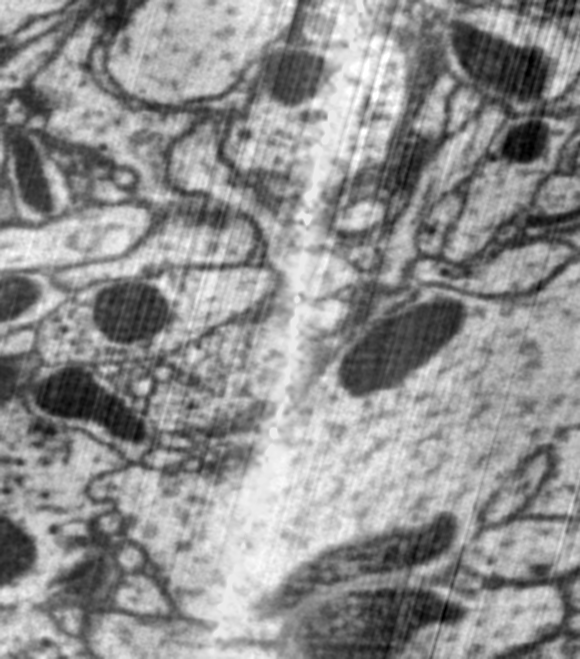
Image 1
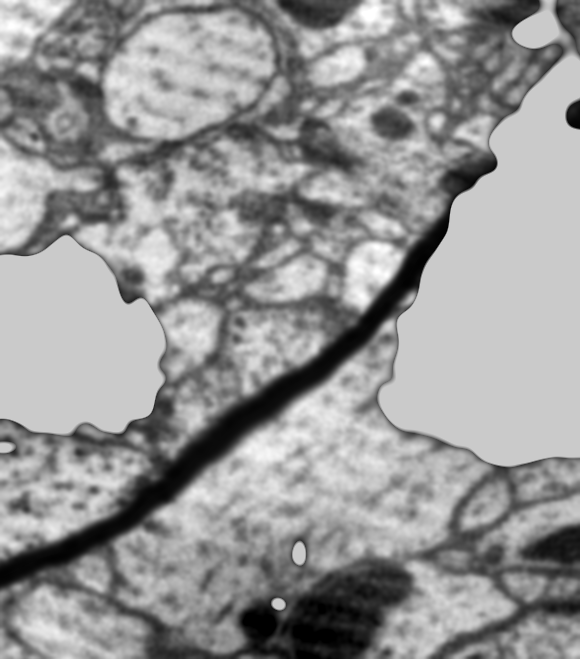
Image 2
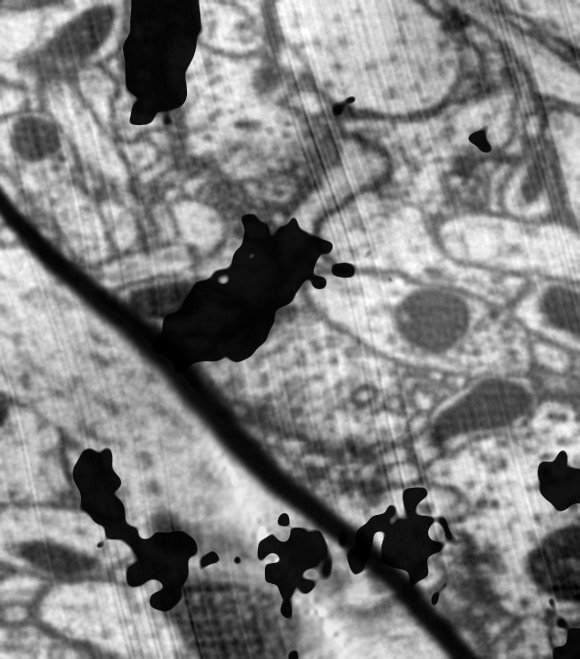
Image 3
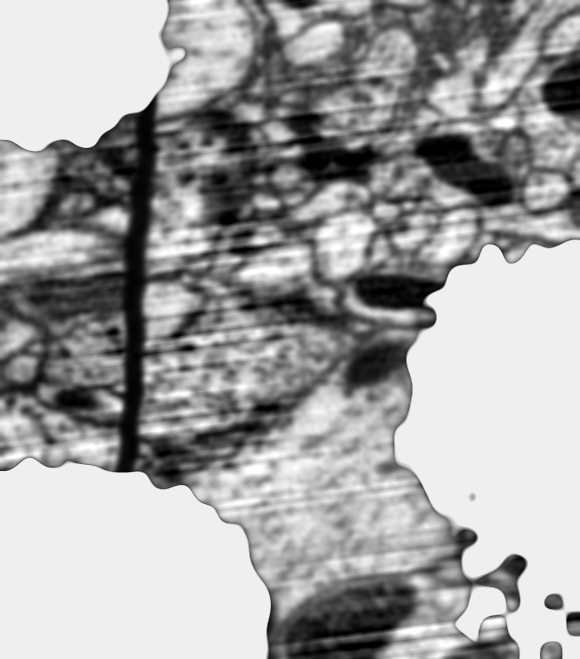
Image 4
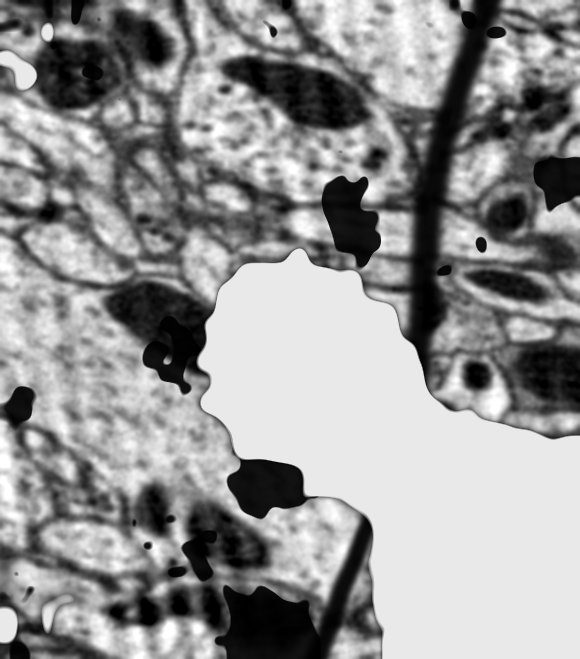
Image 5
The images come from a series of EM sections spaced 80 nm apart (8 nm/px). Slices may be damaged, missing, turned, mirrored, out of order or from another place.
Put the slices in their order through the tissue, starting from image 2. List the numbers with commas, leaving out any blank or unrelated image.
2, 4, 3, 1, 5

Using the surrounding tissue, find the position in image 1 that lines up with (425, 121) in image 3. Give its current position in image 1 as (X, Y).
(141, 117)

